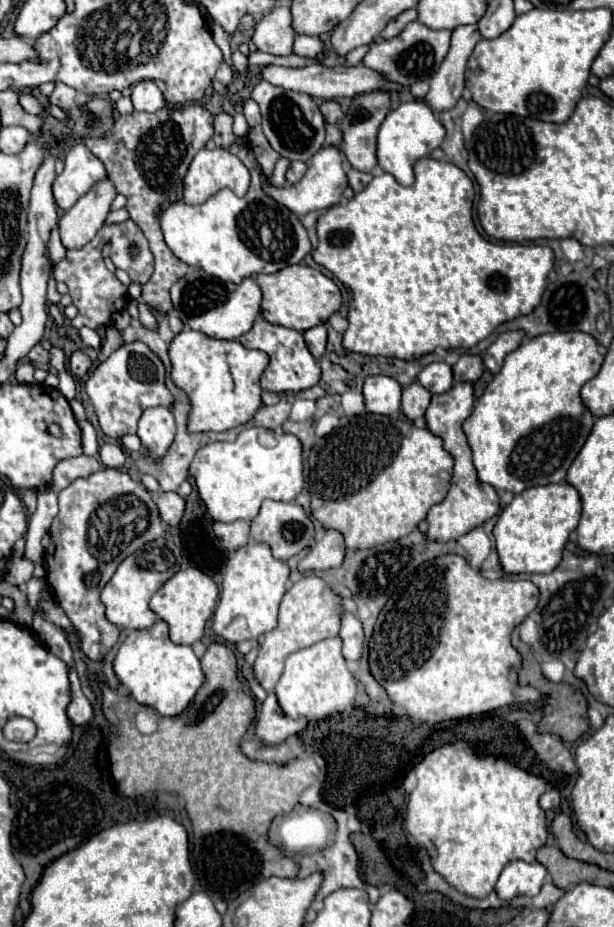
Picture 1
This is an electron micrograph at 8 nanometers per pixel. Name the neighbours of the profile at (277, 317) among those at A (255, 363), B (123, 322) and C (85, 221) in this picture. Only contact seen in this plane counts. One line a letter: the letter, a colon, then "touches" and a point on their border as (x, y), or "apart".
A: apart
B: apart
C: apart

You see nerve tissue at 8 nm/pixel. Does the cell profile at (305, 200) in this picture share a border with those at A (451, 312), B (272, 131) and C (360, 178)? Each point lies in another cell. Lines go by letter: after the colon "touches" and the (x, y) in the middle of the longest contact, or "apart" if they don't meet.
A: touches (332, 205)
B: touches (315, 153)
C: touches (346, 176)

